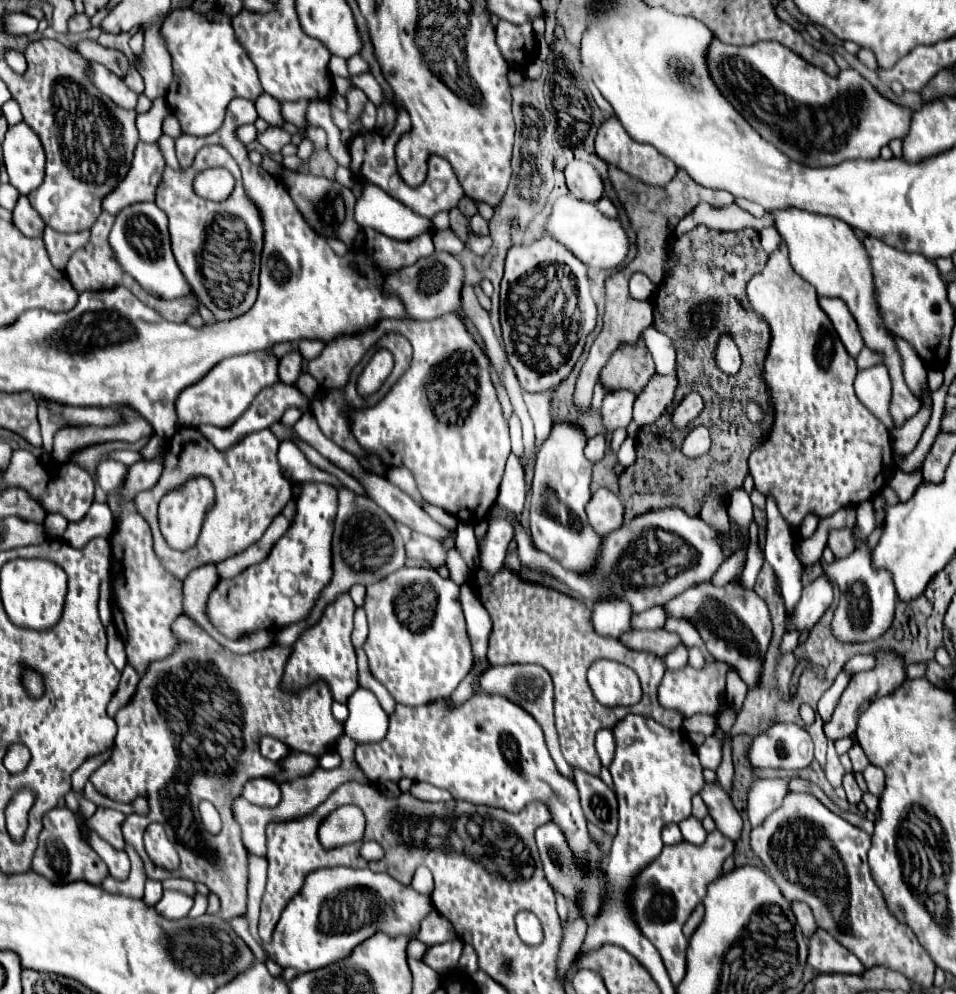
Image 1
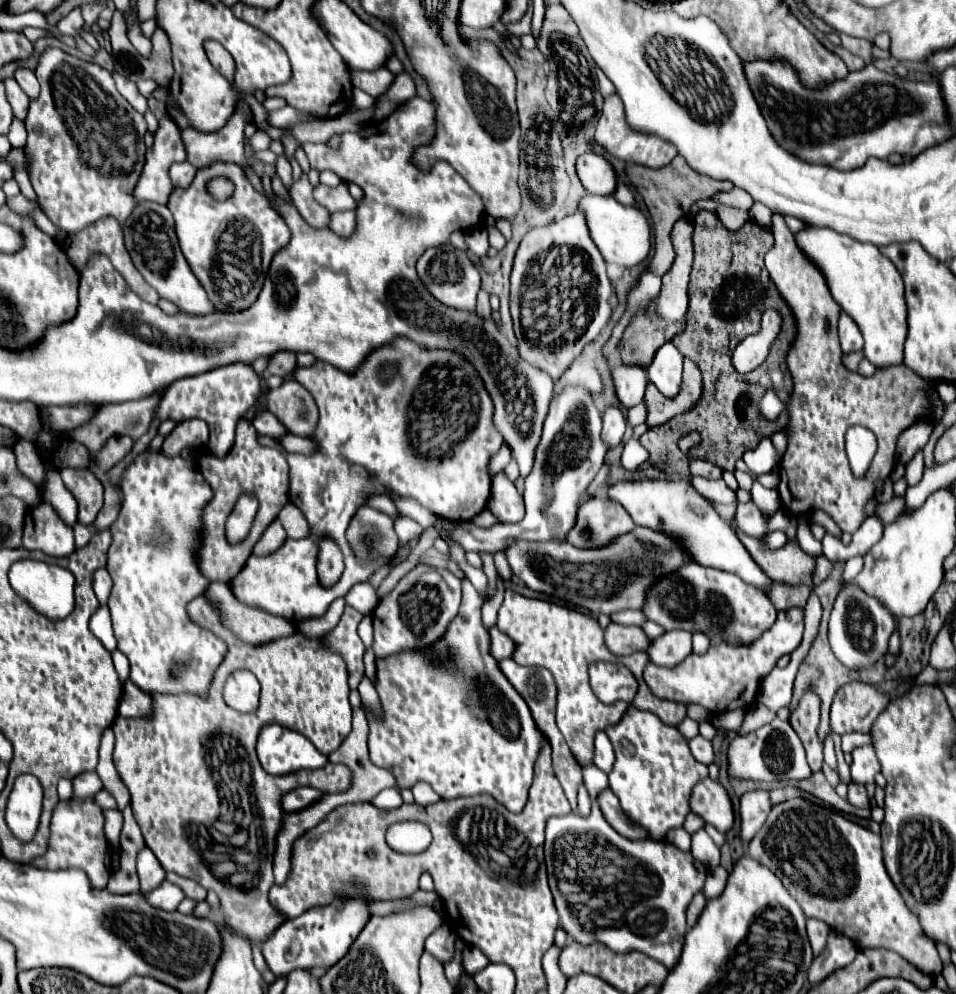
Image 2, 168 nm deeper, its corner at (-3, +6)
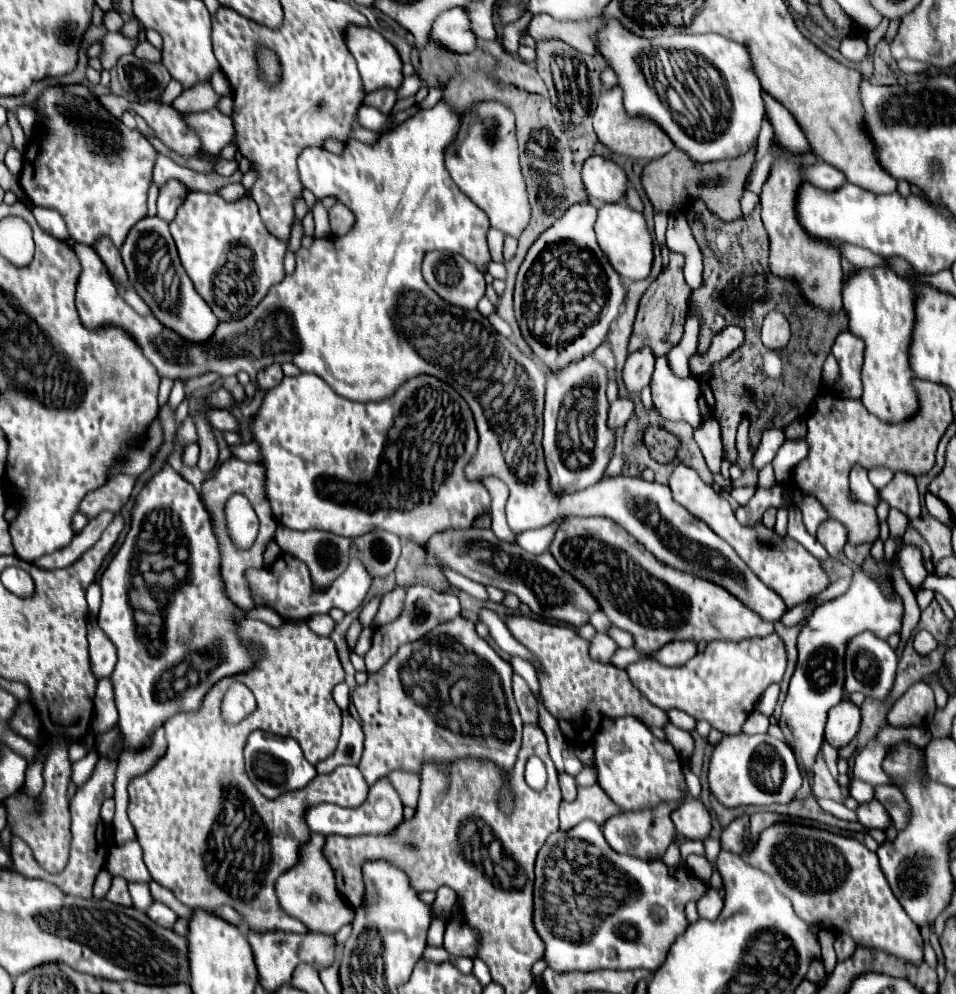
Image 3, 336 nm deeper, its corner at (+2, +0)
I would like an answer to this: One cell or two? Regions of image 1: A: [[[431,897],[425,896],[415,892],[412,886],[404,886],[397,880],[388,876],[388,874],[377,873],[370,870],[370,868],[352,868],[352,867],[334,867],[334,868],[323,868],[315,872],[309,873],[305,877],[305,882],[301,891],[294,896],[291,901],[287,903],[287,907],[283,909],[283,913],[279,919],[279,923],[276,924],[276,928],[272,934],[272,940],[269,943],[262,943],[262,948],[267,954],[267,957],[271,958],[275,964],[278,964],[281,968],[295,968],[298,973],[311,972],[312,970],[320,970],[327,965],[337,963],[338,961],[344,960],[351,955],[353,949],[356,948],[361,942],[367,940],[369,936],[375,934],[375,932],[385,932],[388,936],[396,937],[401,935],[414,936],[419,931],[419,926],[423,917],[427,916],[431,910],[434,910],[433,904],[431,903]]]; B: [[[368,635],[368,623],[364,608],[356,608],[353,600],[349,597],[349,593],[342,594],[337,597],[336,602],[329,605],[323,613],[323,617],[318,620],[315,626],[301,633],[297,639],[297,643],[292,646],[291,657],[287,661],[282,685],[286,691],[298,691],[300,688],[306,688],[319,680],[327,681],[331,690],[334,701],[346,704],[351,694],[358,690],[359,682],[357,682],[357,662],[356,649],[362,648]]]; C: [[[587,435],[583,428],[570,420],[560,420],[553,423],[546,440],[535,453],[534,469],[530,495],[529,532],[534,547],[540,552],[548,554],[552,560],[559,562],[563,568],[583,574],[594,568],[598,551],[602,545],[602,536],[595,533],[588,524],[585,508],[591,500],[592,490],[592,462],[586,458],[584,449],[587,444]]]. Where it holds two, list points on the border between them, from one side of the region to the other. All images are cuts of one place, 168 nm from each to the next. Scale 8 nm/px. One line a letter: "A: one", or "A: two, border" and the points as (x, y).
A: one
B: two, border (356, 608), (353, 615), (353, 628), (351, 630), (351, 643), (356, 648)
C: one

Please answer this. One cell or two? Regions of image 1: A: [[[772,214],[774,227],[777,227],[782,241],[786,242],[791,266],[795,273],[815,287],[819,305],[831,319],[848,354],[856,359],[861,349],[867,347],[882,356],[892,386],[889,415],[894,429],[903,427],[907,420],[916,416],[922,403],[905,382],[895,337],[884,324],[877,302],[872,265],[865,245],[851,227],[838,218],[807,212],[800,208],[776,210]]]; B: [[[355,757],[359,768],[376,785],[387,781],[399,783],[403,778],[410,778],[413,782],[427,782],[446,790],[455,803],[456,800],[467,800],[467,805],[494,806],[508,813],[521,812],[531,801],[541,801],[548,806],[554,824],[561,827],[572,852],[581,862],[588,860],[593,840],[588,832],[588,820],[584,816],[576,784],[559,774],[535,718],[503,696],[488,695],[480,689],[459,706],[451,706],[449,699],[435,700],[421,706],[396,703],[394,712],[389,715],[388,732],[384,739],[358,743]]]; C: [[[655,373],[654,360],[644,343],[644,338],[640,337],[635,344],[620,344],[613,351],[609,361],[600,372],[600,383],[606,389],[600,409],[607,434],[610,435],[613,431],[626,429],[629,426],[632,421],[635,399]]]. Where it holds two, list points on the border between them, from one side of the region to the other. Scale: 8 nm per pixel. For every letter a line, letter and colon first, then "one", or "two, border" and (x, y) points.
A: two, border (818, 297), (839, 298), (844, 303), (857, 324), (865, 346)
B: one
C: two, border (606, 390), (626, 388), (636, 395)

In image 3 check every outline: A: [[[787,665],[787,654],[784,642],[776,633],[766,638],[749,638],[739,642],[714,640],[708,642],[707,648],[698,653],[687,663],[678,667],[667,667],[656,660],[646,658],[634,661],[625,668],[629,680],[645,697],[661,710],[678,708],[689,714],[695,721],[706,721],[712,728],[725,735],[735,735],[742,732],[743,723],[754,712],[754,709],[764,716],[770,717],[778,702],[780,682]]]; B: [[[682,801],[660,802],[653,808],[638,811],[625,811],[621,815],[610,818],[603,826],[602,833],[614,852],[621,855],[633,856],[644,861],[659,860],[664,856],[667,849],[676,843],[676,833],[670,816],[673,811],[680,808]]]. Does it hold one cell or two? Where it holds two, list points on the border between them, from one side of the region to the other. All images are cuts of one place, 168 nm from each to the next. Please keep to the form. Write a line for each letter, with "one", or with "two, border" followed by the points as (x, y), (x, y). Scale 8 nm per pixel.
A: two, border (779, 684), (776, 682), (772, 683), (764, 691), (755, 704), (756, 708)
B: one

